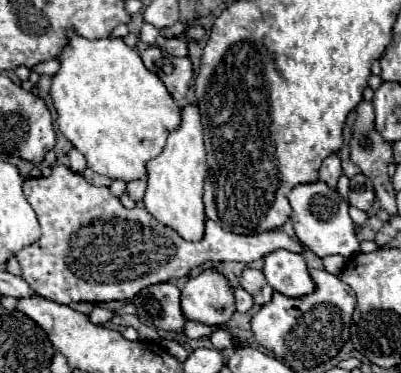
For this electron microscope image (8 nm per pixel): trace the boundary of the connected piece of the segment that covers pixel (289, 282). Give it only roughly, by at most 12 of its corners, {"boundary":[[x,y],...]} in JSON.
{"boundary":[[277,249],[265,257],[267,283],[287,295],[313,291],[305,259]]}

